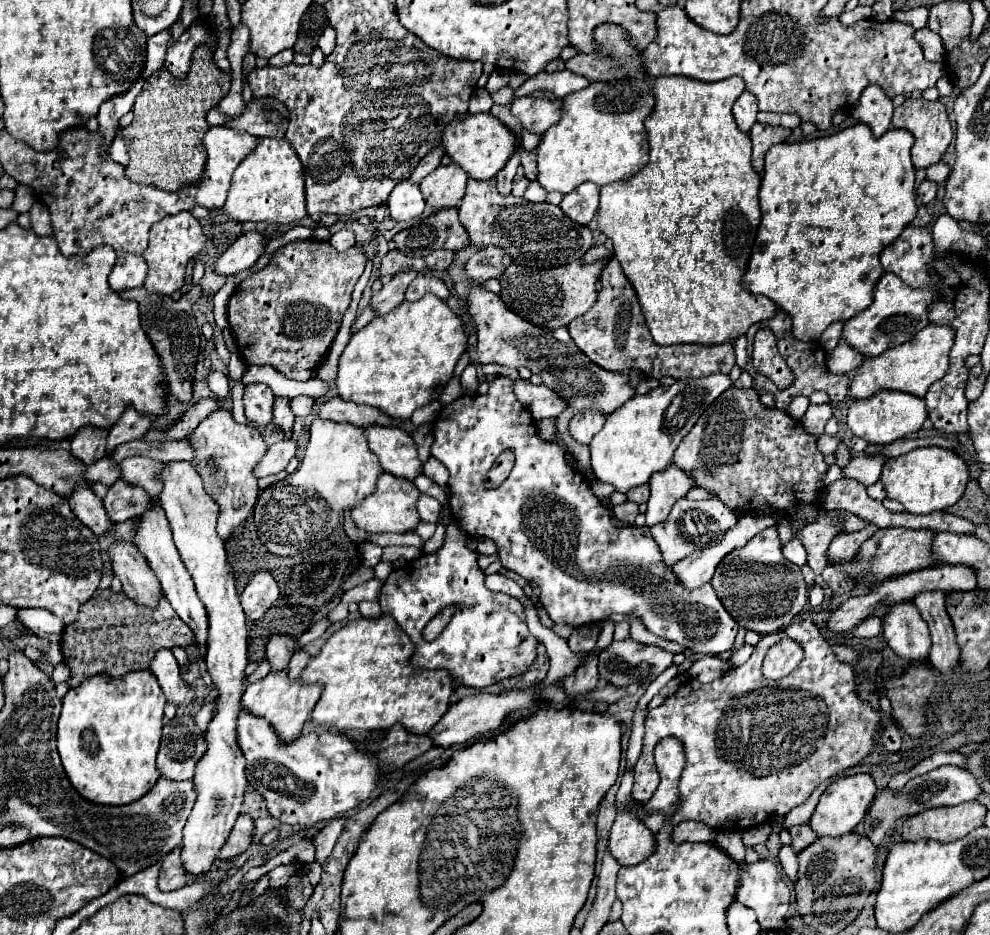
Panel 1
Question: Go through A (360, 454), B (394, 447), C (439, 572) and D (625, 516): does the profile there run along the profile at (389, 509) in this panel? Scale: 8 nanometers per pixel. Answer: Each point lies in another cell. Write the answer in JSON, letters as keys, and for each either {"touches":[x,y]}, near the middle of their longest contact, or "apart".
{"A":{"touches":[371,493]},"B":{"touches":[398,475]},"C":"apart","D":"apart"}

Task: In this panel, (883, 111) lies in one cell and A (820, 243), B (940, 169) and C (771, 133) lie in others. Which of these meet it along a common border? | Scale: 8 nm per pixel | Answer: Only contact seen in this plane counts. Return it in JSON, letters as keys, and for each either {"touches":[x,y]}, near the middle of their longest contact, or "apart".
{"A":{"touches":[872,132]},"B":"apart","C":"apart"}

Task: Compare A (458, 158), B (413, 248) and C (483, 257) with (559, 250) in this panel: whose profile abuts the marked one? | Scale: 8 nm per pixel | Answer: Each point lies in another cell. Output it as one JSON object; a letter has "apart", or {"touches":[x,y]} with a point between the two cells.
{"A":{"touches":[480,179]},"B":{"touches":[462,226]},"C":{"touches":[498,247]}}

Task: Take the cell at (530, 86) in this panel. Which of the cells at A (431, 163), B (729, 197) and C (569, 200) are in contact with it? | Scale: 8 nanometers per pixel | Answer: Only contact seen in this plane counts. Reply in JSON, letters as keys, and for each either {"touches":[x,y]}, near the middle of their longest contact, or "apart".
{"A":"apart","B":{"touches":[578,73]},"C":"apart"}

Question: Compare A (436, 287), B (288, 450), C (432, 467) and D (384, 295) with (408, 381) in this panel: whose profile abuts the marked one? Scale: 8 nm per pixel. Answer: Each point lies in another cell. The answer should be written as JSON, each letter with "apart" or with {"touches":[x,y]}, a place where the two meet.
{"A":{"touches":[425,295]},"B":"apart","C":"apart","D":{"touches":[390,311]}}

